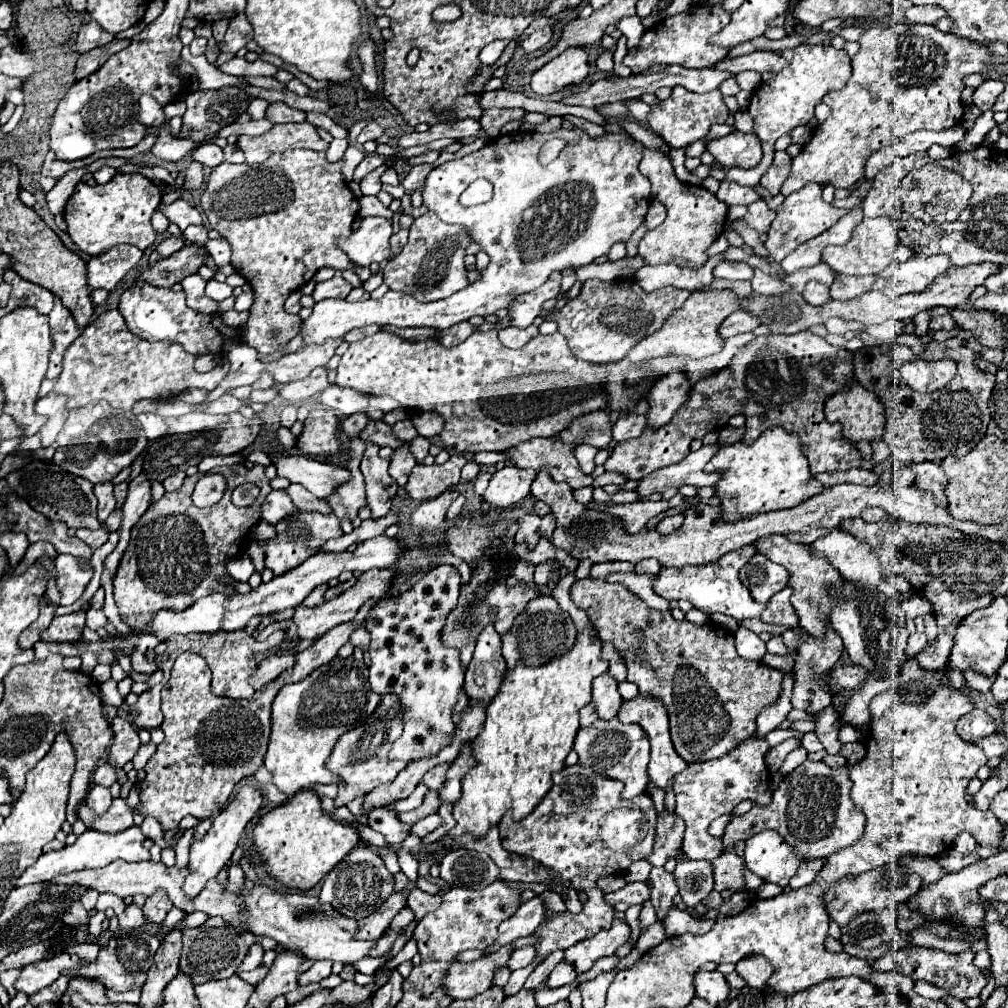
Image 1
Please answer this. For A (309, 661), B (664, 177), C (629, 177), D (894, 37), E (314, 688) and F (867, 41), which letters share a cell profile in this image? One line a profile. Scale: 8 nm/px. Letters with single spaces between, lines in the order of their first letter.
A
B
C
D F
E

